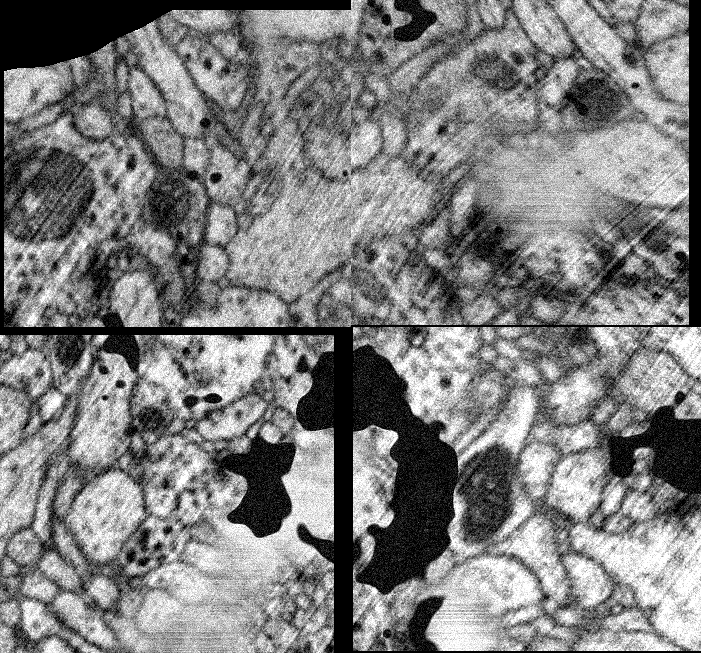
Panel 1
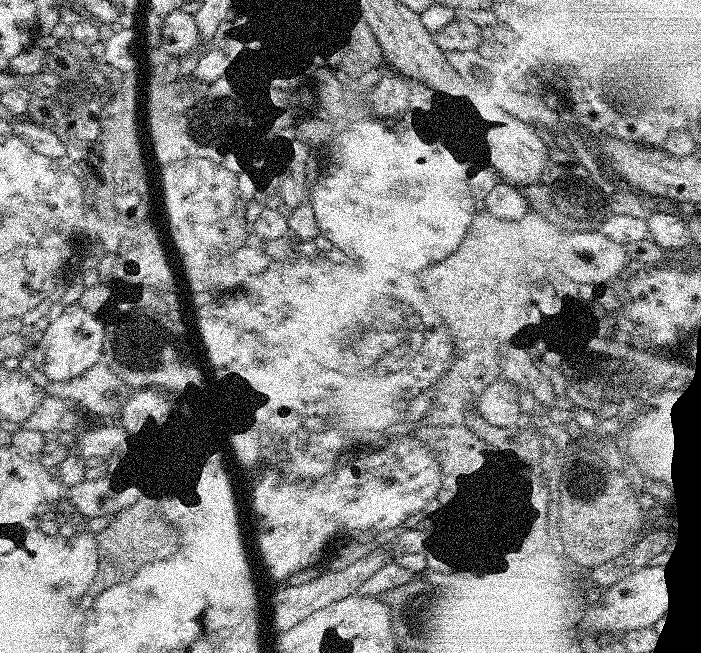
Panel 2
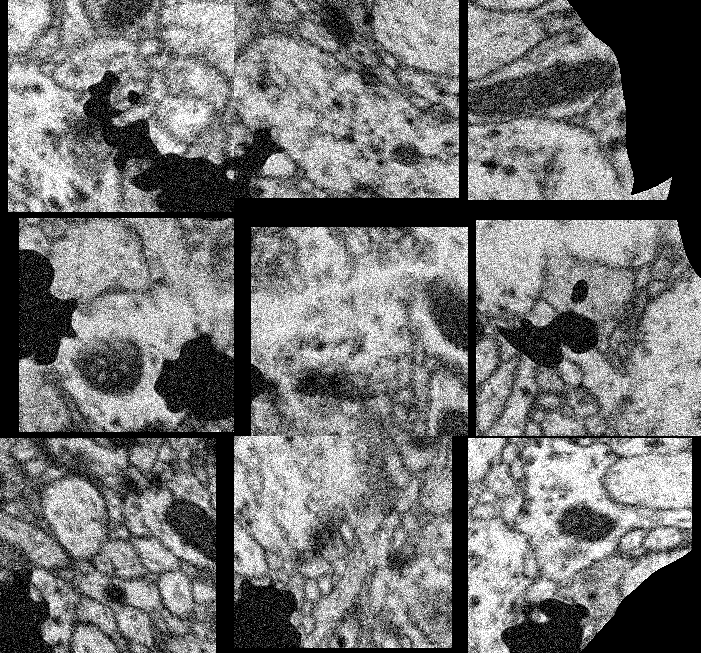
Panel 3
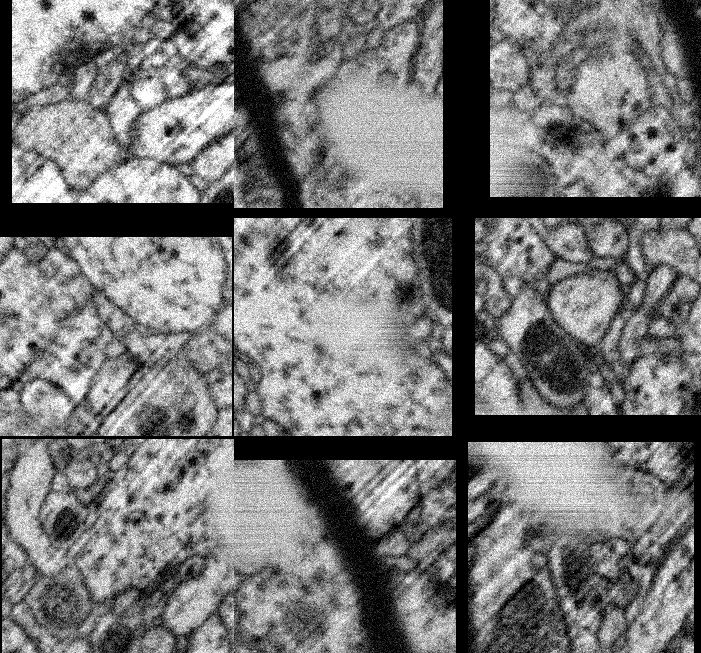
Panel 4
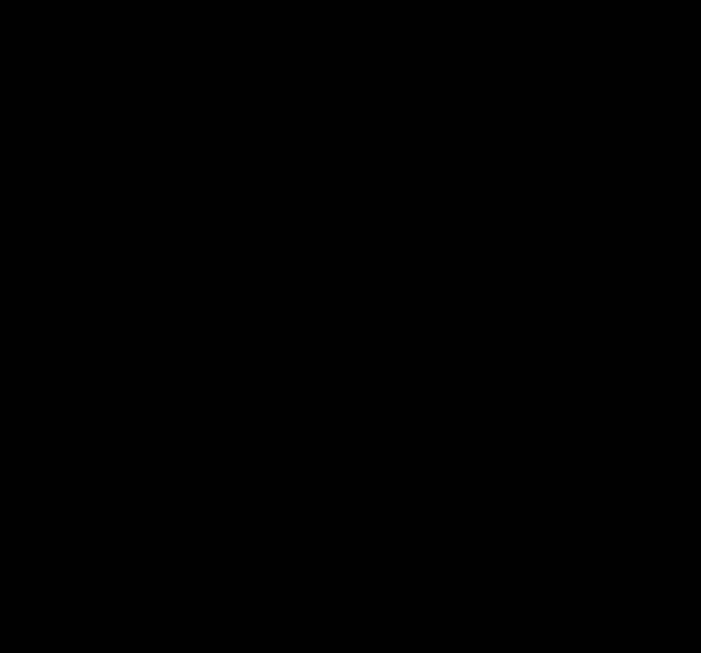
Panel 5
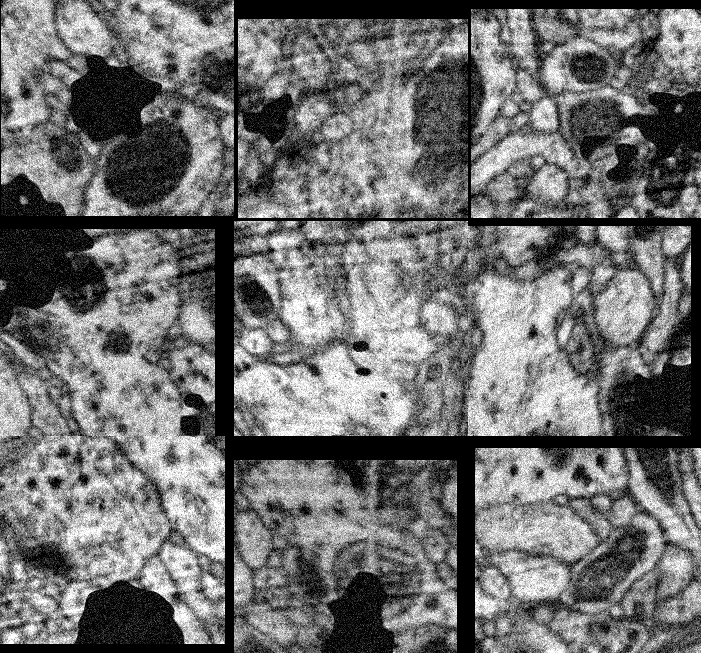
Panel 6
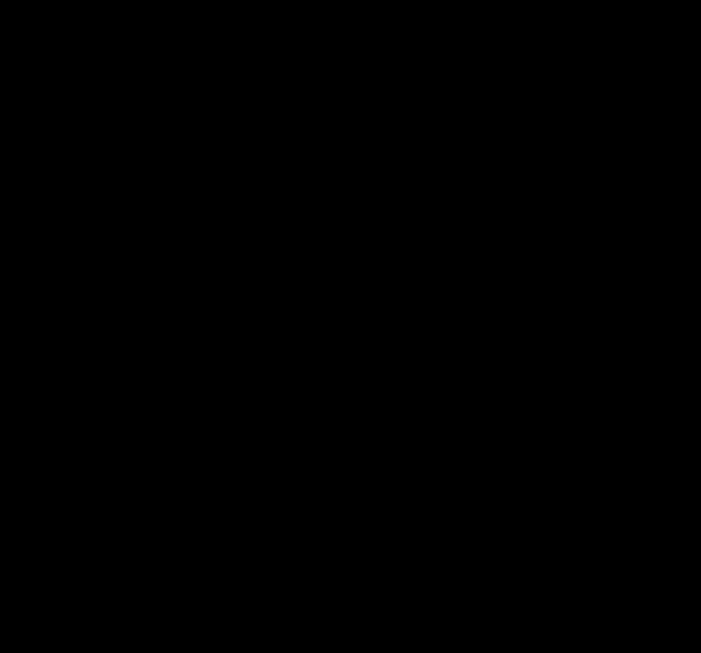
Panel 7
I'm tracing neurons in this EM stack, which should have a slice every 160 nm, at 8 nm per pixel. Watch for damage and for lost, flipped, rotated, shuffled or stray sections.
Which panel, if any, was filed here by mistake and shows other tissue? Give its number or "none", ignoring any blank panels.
none

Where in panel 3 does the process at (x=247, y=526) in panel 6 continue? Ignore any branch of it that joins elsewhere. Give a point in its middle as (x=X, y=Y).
(x=187, y=119)

